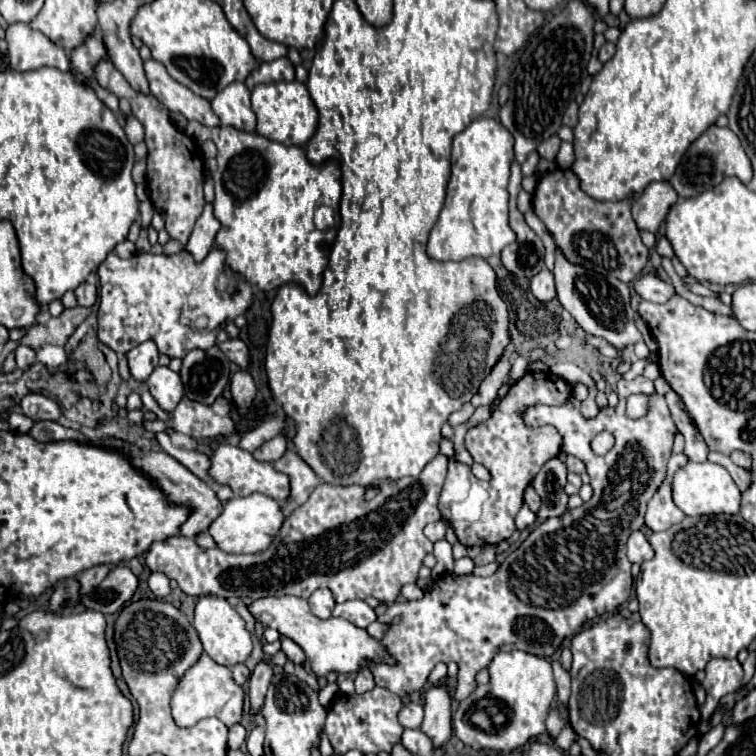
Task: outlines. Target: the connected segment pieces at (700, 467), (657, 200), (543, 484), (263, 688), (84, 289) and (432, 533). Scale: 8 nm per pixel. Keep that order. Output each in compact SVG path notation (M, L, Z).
M689 462L687 466L679 468L671 480L673 488L673 502L677 504L679 510L683 510L687 516L701 516L701 514L737 514L739 512L739 502L741 502L741 492L735 486L733 478L729 472L711 462Z
M651 182L645 192L633 200L633 218L637 228L655 234L675 202L677 192L669 182Z
M559 456L547 460L533 480L533 488L543 500L543 506L537 512L539 522L553 516L561 516L567 510L567 494L563 490L565 482L567 482L567 466L559 460Z
M259 662L257 668L253 670L251 678L249 678L249 702L251 702L251 718L261 712L263 708L263 700L265 700L265 694L267 694L267 688L269 688L269 680L273 676L273 670L267 662Z
M83 282L83 284L75 290L75 296L77 296L79 306L91 308L91 306L95 304L95 300L97 300L97 288L91 286L91 284L87 284L87 282Z
M439 520L439 522L433 522L429 526L425 526L425 536L431 540L431 542L437 542L437 540L443 540L445 538L445 524Z

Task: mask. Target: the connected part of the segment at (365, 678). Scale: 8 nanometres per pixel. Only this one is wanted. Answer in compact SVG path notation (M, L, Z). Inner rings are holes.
M363 668L357 676L355 676L355 690L357 694L365 694L369 690L373 690L375 682L373 682L373 674L369 668Z

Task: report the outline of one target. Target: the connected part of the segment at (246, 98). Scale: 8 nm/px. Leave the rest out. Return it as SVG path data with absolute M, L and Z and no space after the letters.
M233 82L225 90L221 90L211 100L211 106L223 126L255 134L257 118L251 108L251 92L243 82Z

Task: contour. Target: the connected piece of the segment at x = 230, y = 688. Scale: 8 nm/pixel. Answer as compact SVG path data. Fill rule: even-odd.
M203 652L201 658L183 674L183 678L179 678L171 696L171 710L175 722L183 728L189 728L201 718L209 716L219 718L225 722L225 726L233 726L241 720L243 714L243 688L233 682L231 670L227 666L217 664Z

